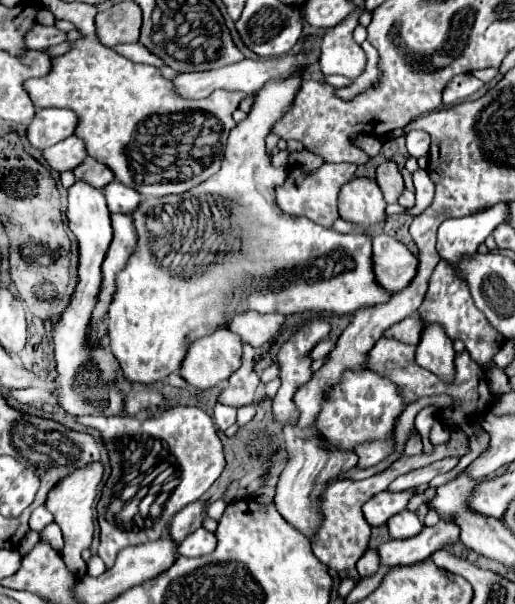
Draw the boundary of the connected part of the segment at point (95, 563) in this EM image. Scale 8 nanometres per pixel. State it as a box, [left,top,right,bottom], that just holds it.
[86,555,107,577]

